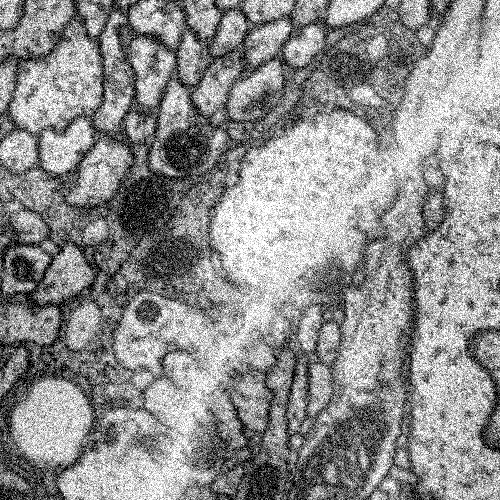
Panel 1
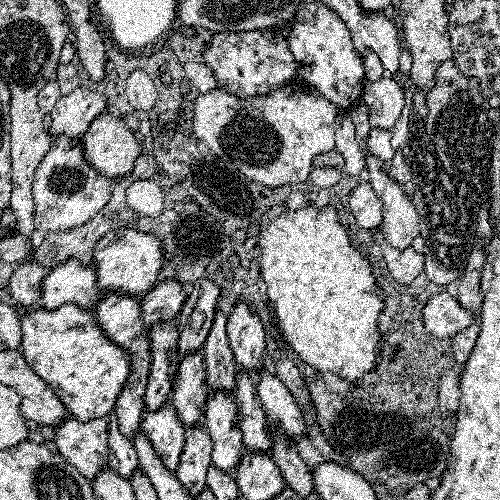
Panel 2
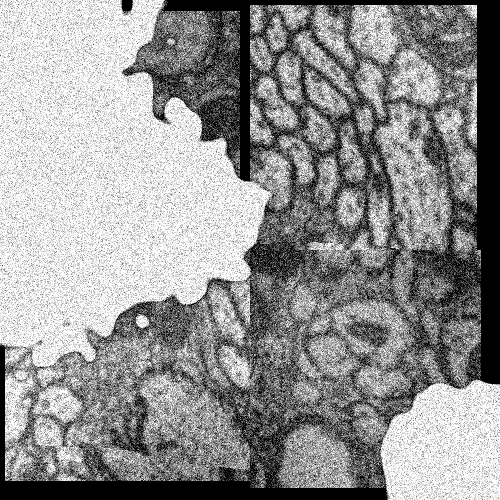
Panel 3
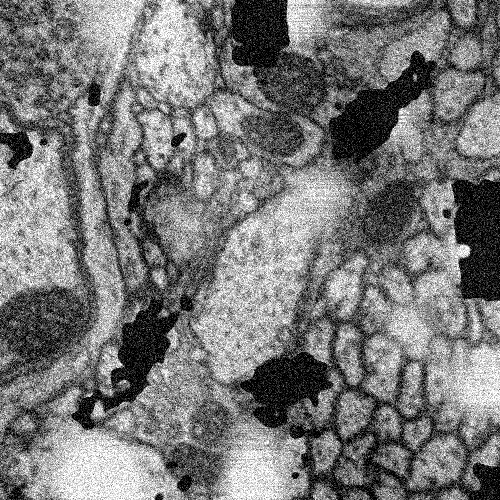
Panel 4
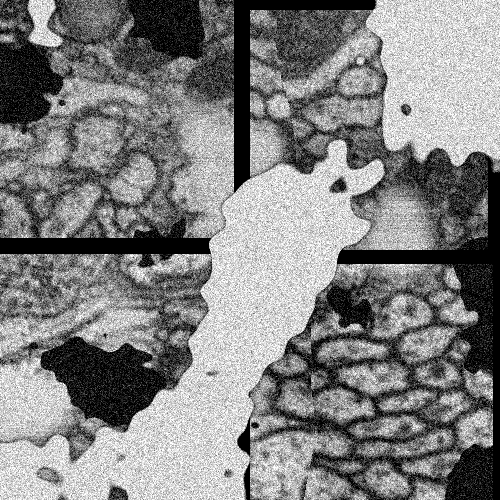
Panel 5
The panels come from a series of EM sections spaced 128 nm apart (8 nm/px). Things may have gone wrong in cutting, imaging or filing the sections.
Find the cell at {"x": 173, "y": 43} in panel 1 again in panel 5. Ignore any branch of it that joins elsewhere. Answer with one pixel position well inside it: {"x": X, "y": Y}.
{"x": 395, "y": 426}

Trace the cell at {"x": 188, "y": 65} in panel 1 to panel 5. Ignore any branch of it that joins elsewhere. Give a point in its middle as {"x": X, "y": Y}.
{"x": 340, "y": 406}

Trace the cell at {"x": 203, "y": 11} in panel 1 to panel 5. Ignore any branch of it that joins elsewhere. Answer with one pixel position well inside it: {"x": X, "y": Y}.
{"x": 414, "y": 400}

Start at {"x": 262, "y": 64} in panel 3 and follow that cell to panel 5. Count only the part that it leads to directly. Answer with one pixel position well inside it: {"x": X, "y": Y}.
{"x": 440, "y": 373}

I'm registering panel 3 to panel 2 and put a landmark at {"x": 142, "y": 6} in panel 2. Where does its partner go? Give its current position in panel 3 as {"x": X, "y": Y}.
{"x": 303, "y": 455}

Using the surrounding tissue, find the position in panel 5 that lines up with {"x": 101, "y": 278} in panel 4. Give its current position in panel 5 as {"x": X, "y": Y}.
{"x": 267, "y": 43}

